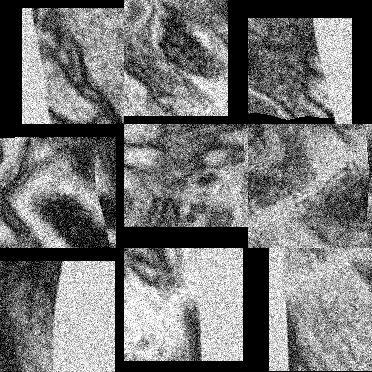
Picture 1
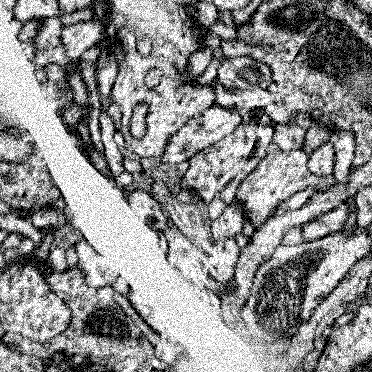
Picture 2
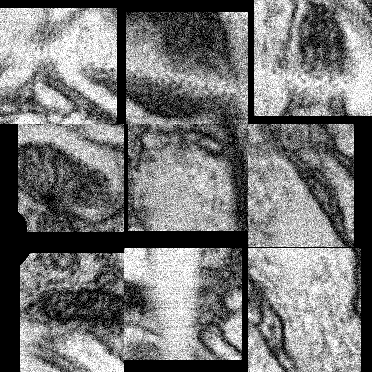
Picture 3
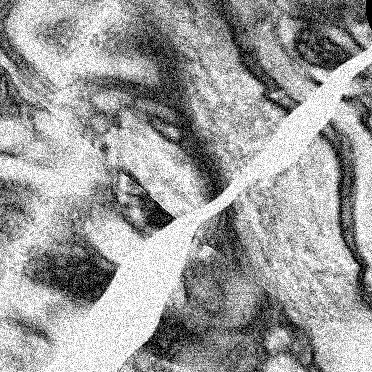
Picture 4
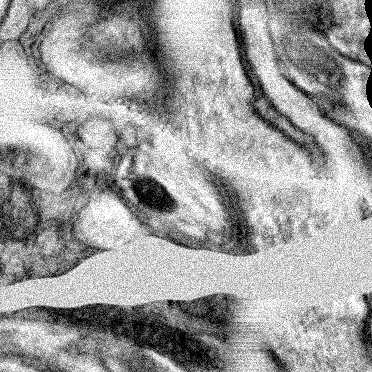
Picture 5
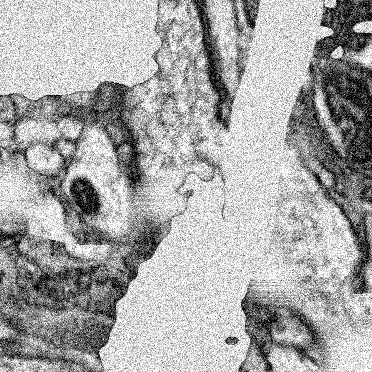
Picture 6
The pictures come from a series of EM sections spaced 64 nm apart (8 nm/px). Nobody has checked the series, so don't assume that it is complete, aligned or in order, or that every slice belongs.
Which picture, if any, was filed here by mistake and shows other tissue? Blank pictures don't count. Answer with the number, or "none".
2

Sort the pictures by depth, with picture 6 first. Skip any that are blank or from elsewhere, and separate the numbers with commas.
6, 5, 4, 1, 3

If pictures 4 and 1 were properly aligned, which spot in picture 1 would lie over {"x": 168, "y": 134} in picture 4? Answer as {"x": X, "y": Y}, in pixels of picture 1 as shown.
{"x": 146, "y": 275}

